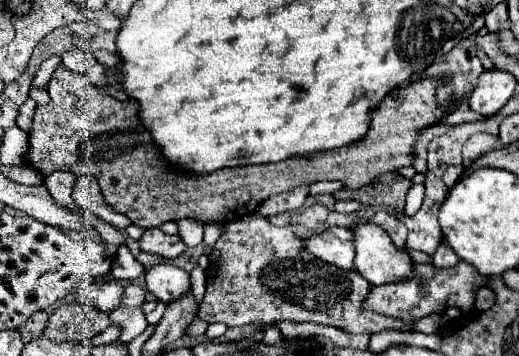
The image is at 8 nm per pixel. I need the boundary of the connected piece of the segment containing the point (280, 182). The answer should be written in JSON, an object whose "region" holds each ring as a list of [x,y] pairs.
{"region":[[[63,70],[63,74],[53,74],[47,86],[51,102],[35,108],[29,132],[27,164],[43,176],[57,170],[65,170],[75,176],[91,172],[101,184],[105,202],[119,214],[133,210],[127,218],[141,228],[153,228],[181,218],[199,220],[203,224],[225,224],[227,218],[235,220],[257,212],[261,202],[269,196],[303,184],[339,180],[345,188],[355,190],[373,182],[379,174],[411,166],[419,132],[439,124],[449,114],[447,108],[435,104],[437,88],[441,84],[441,80],[423,78],[399,88],[397,98],[387,96],[381,102],[381,108],[373,114],[371,130],[363,142],[311,156],[293,156],[277,164],[223,168],[213,174],[189,176],[169,170],[159,148],[151,142],[151,134],[143,124],[139,124],[137,104],[133,104],[133,100],[115,100],[97,90],[87,78],[67,74],[67,70]]]}

